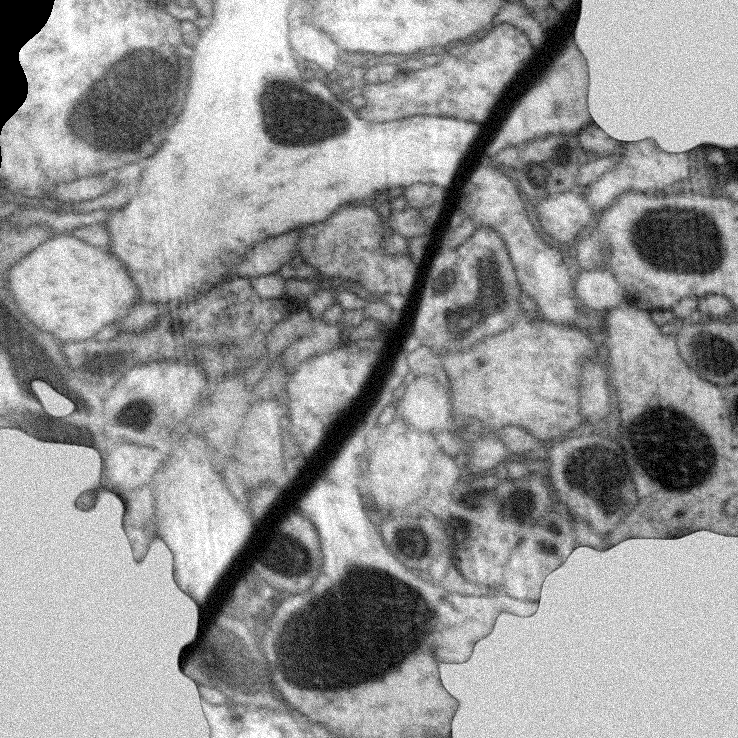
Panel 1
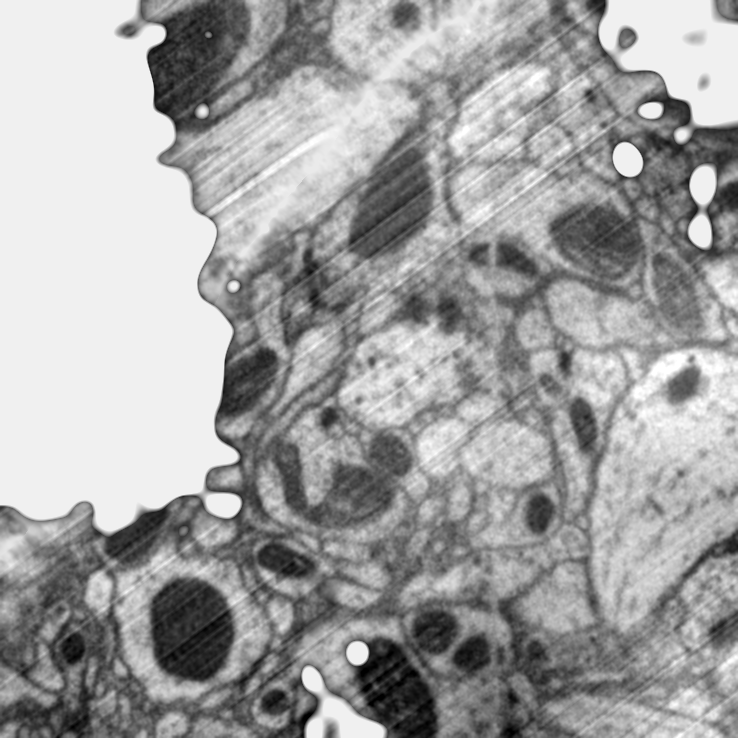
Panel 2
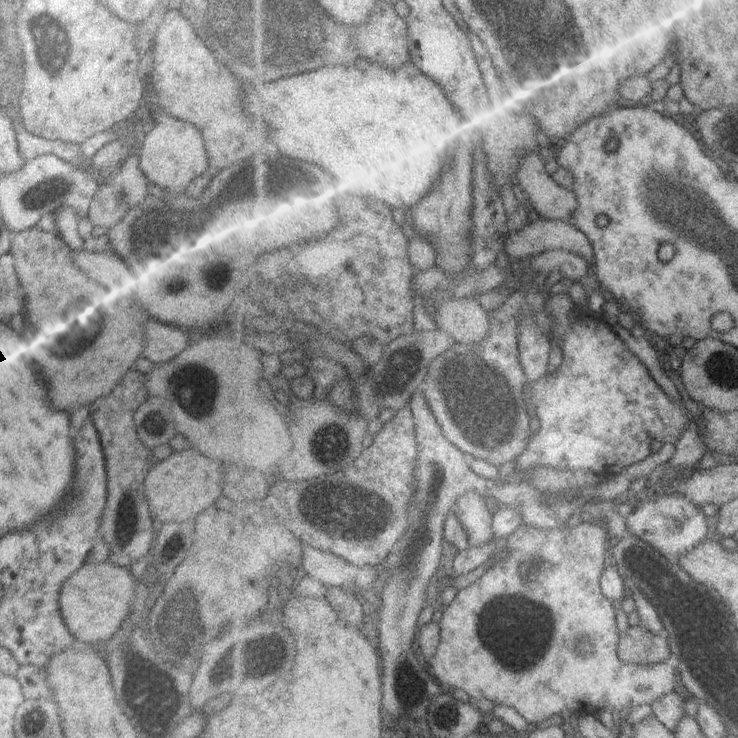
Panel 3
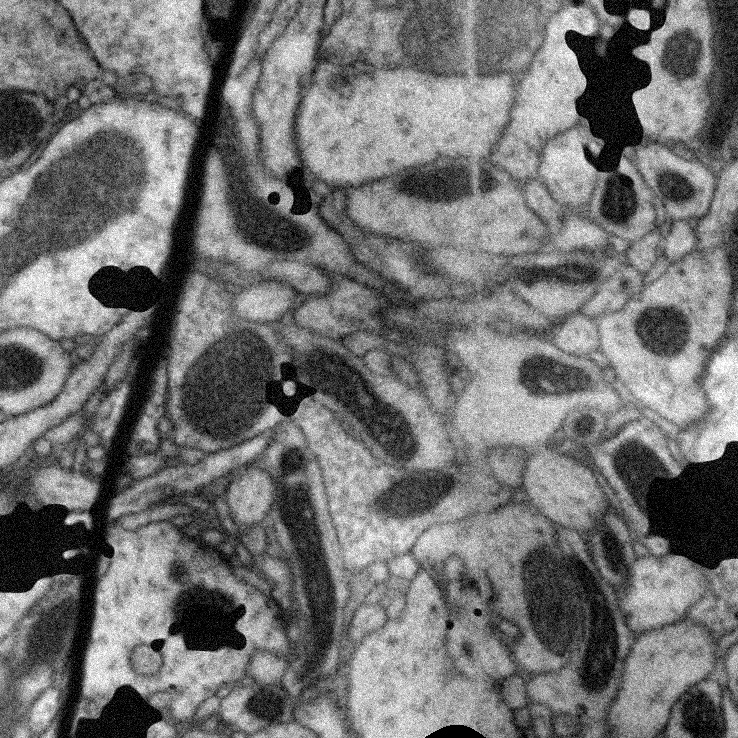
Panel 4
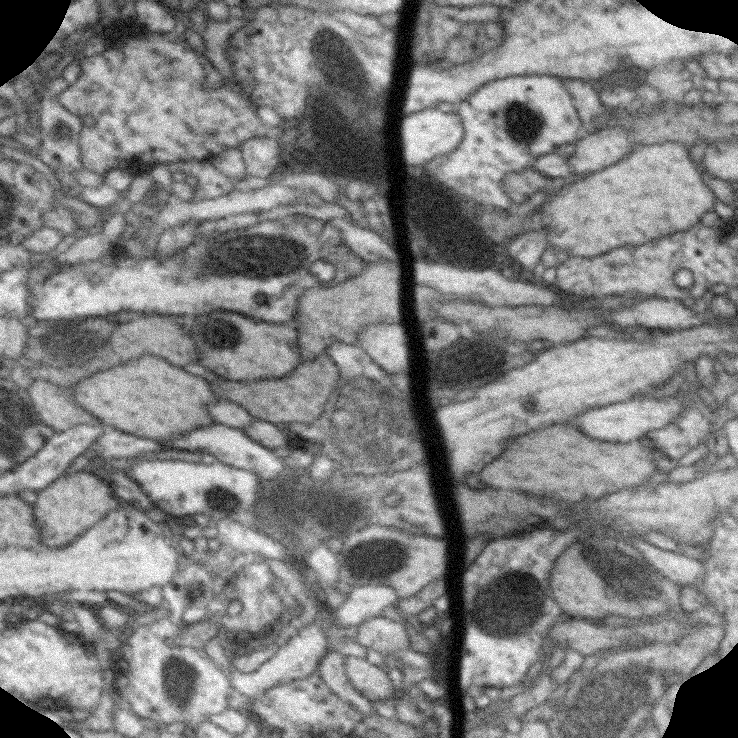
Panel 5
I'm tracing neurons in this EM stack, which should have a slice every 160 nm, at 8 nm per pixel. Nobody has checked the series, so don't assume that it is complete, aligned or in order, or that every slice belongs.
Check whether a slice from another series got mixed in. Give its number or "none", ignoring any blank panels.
5

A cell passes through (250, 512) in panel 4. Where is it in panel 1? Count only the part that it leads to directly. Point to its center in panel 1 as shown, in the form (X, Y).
(561, 215)

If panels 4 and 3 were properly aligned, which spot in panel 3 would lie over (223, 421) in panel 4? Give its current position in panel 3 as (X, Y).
(476, 432)

